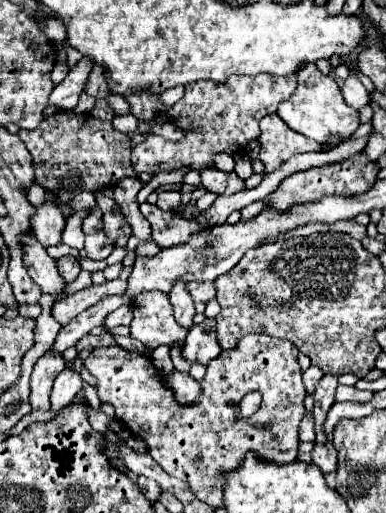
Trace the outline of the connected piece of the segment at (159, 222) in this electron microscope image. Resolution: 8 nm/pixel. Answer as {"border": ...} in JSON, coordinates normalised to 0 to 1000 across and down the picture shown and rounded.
{"border":[[[365,396],[360,404],[365,404],[365,415],[376,419],[376,427],[391,435],[396,470],[412,474],[417,481],[443,481],[453,474],[474,474],[474,470],[484,470],[484,462],[500,450],[531,446],[531,439],[510,435],[505,427],[464,423],[448,411],[443,415],[417,411],[407,400],[391,400],[391,396]]]}

